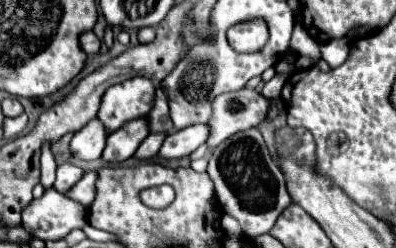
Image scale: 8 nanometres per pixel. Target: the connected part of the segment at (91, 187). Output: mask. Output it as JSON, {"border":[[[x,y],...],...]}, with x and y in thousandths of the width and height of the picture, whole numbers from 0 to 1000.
{"border":[[[220,690],[199,722],[199,738],[189,738],[189,750],[164,778],[164,794],[205,819],[210,835],[230,827],[240,802],[240,722],[245,722],[245,698],[240,690]]]}

